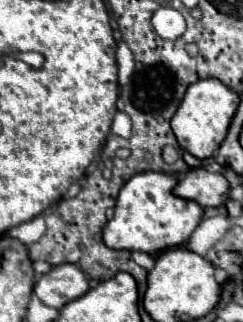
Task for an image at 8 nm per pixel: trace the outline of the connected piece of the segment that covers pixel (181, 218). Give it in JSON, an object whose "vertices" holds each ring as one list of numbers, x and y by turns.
{"vertices":[[142,172,132,176,120,188,114,218,108,220,102,230,104,244,114,250,138,250,152,254,186,242,202,218,202,208,192,200,174,196,174,184,176,178,162,172]]}

